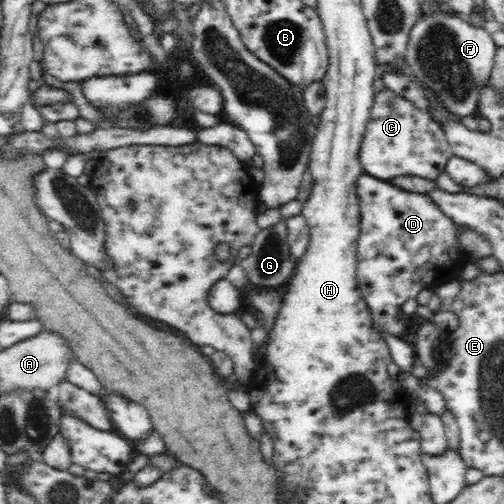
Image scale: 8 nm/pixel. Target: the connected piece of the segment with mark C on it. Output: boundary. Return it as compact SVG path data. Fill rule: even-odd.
M388 88L375 95L359 152L364 173L386 183L394 180L394 176L406 175L416 175L435 182L452 155L442 125L430 114L420 111L412 101Z

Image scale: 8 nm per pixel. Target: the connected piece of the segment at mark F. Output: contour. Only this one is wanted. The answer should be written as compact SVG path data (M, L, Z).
M436 11L420 16L412 26L405 61L414 78L436 95L446 111L461 120L477 115L480 92L491 80L497 49L492 35L484 32L482 27L462 19L454 11Z

